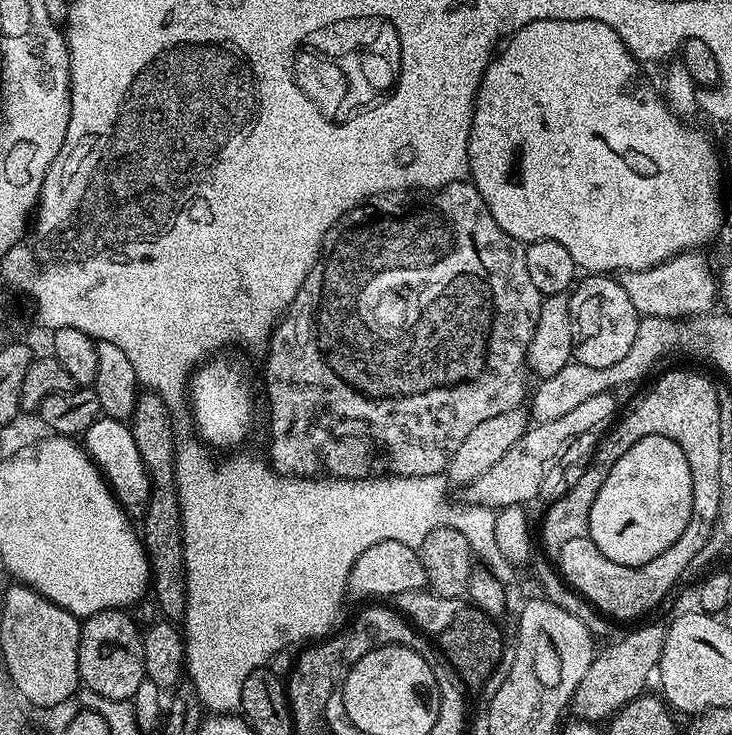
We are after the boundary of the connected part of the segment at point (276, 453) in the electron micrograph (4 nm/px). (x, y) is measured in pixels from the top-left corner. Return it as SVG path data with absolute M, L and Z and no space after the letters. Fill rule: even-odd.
M467 179L452 182L441 188L429 191L427 194L401 194L399 192L384 192L380 196L374 196L371 200L356 205L348 211L326 234L326 238L320 247L320 257L316 260L315 266L306 274L306 282L298 290L296 299L293 300L287 312L281 315L276 329L272 332L272 339L267 345L268 351L268 412L272 415L272 456L270 455L271 465L282 476L307 476L315 477L317 474L327 474L332 478L342 480L362 480L377 474L387 474L390 476L425 476L426 474L441 474L447 469L450 458L454 458L454 450L458 450L465 438L474 430L474 426L479 426L486 422L486 418L494 418L494 414L506 414L506 410L514 410L525 403L529 395L528 376L530 369L526 363L528 359L528 347L534 338L534 330L538 326L540 317L540 307L544 301L538 286L534 286L533 279L530 278L529 271L526 270L525 245L519 240L515 240L498 222L494 222L494 214L490 214L490 206L478 194L475 184Z

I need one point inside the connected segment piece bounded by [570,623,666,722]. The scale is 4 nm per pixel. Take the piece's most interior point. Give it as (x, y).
(617, 676)

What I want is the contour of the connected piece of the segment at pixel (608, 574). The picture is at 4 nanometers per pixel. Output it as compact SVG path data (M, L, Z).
M587 536L574 538L559 547L558 570L584 599L609 619L630 620L656 607L673 588L678 578L689 571L688 547L682 542L671 544L662 554L640 567L622 566L602 554Z

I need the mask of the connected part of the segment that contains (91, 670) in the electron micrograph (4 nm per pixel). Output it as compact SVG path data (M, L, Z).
M111 608L87 617L80 625L78 670L81 685L105 698L131 701L133 694L146 684L142 628L128 615L123 608Z

